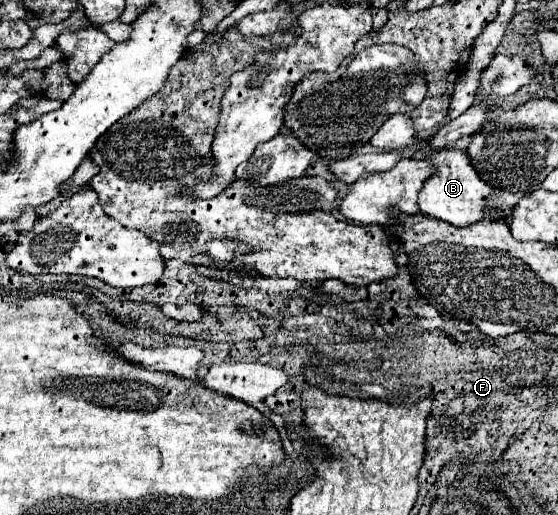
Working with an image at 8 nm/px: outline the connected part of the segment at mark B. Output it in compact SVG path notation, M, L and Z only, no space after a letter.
M456 148L432 154L428 160L434 162L434 166L438 166L438 174L434 178L430 178L430 182L426 182L422 194L418 196L420 212L428 218L436 218L436 220L448 222L452 226L470 226L470 224L490 216L492 220L498 218L498 220L504 220L506 224L510 224L514 206L530 194L530 192L508 192L508 190L490 186L472 168L470 158Z

